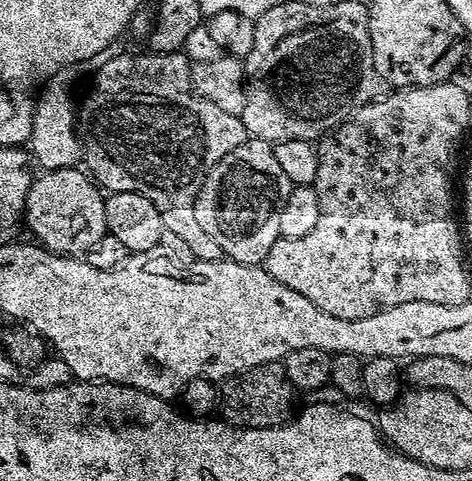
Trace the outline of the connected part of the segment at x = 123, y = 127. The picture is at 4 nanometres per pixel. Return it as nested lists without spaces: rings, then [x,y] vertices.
[[[150,52],[151,54],[123,54],[116,53],[113,60],[109,60],[105,64],[95,67],[90,75],[91,87],[83,94],[83,103],[80,101],[77,106],[77,126],[81,131],[81,141],[83,144],[83,152],[85,155],[85,166],[89,171],[90,177],[104,191],[107,192],[137,192],[141,196],[145,196],[145,200],[149,200],[149,204],[153,204],[153,208],[157,208],[157,212],[163,221],[163,229],[174,232],[177,236],[181,236],[181,240],[185,240],[185,244],[189,247],[189,252],[193,252],[196,260],[201,262],[218,262],[224,257],[221,247],[217,245],[210,236],[205,233],[205,228],[201,228],[201,224],[197,224],[197,216],[195,215],[195,197],[199,191],[199,183],[203,181],[203,175],[207,173],[210,167],[216,166],[221,159],[229,156],[229,152],[233,152],[233,148],[237,148],[241,143],[246,142],[249,135],[245,124],[239,119],[238,114],[230,114],[217,108],[217,104],[209,104],[209,100],[201,98],[192,90],[191,86],[191,65],[188,57],[183,52]]]

